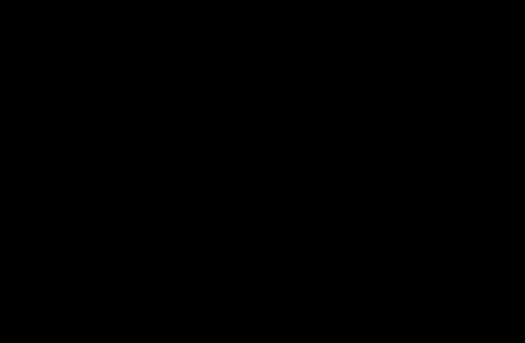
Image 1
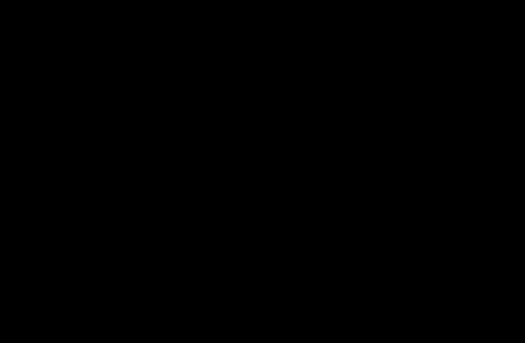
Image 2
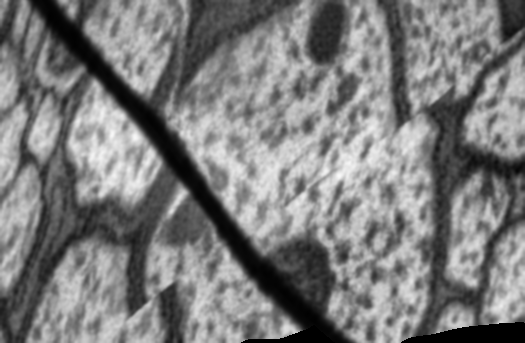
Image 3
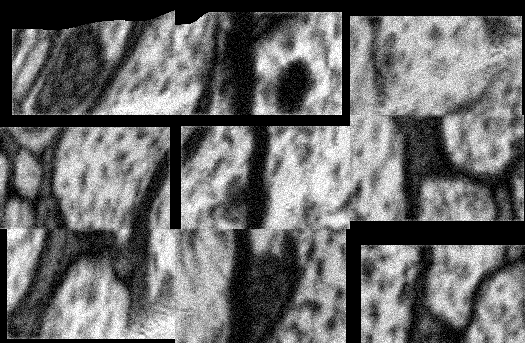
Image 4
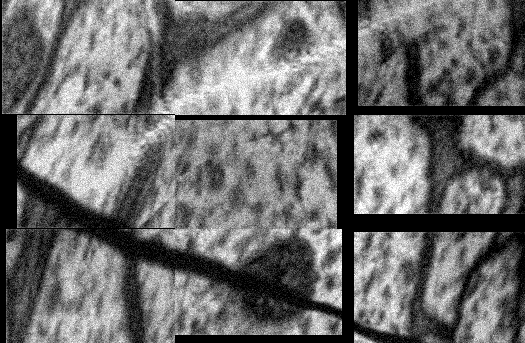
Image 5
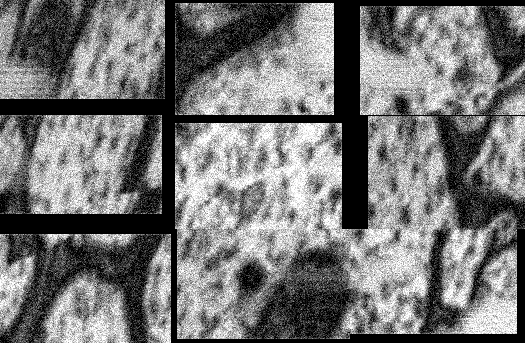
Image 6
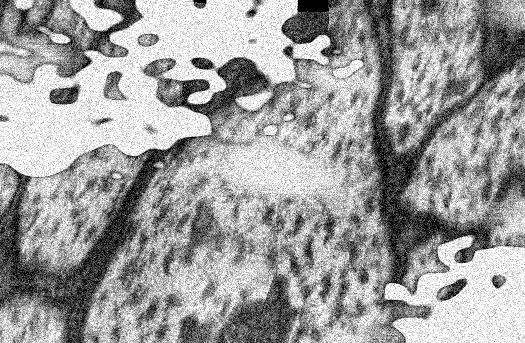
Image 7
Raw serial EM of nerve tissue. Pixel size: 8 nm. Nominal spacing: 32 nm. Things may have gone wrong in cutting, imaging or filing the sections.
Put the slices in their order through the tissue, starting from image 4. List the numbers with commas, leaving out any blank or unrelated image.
4, 5, 3, 7, 6

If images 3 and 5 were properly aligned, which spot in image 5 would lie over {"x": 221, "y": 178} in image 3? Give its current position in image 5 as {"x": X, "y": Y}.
{"x": 221, "y": 181}

